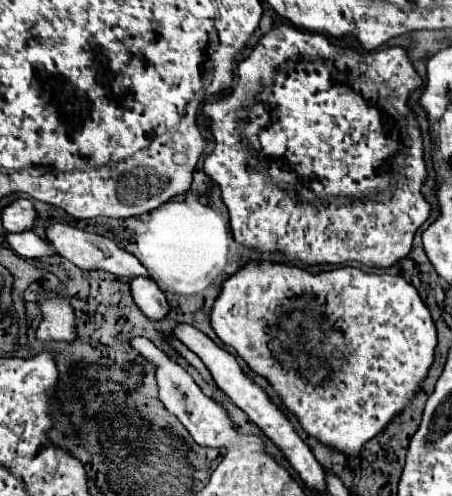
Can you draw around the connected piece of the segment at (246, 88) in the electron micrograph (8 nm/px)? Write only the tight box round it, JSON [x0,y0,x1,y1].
[204,26,430,268]

